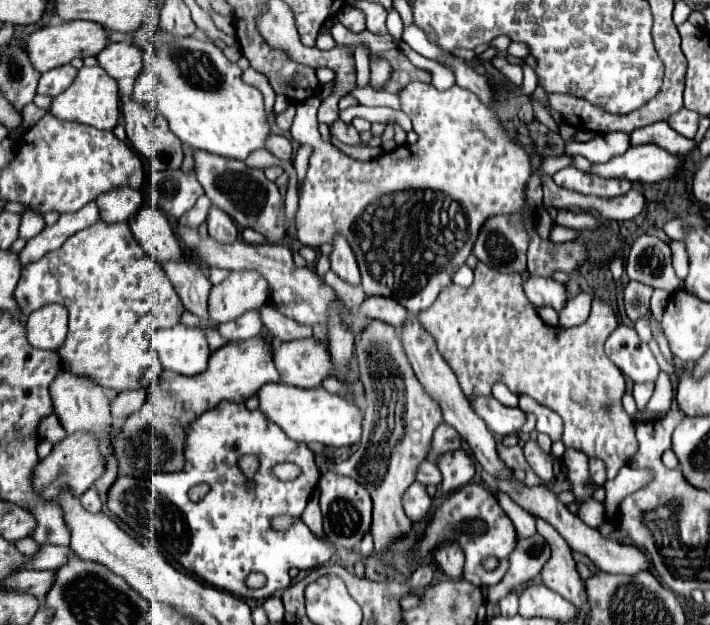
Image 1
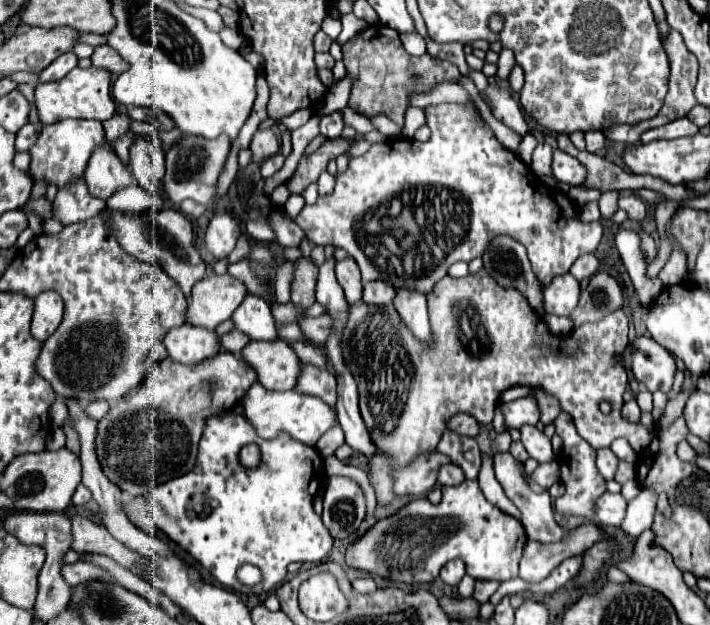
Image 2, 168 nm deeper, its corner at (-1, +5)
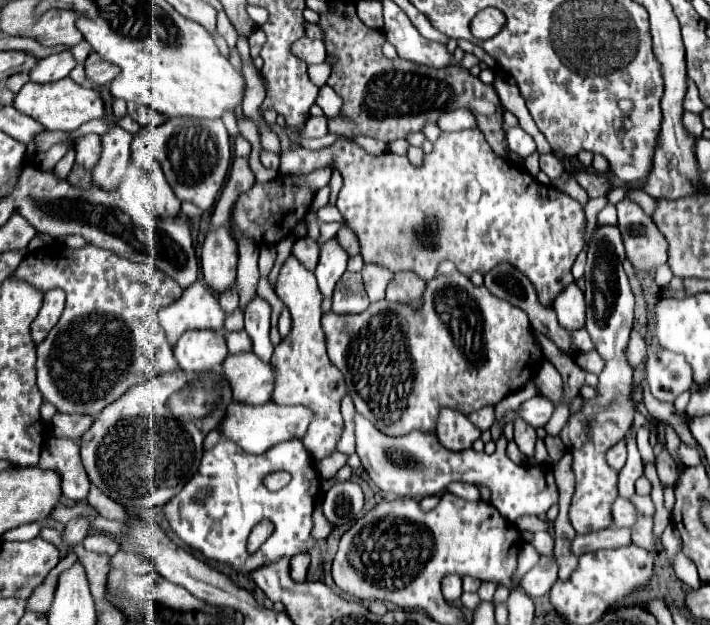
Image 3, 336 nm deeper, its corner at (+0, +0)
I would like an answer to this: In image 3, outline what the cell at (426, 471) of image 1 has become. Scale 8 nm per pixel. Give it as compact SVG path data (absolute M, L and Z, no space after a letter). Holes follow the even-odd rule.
M461 481L449 483L447 491L461 497L461 499L479 499L479 489L475 485L471 485L471 483L461 483Z

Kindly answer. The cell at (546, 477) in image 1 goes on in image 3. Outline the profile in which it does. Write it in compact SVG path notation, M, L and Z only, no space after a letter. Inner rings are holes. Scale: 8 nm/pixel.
M515 419L515 443L517 447L527 455L527 457L533 457L535 455L535 441L537 441L537 435L535 435L535 429L529 427L525 421L521 419Z

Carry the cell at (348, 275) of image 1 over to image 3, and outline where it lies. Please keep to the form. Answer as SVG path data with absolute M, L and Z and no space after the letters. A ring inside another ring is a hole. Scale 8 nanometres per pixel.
M349 273L341 275L337 281L335 293L333 293L333 311L335 313L361 313L369 307L369 299L363 289L361 273Z

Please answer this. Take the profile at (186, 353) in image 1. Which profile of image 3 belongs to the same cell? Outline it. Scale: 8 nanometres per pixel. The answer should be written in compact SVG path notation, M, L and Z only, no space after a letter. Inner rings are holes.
M185 331L173 345L173 355L185 371L219 369L227 357L221 331Z

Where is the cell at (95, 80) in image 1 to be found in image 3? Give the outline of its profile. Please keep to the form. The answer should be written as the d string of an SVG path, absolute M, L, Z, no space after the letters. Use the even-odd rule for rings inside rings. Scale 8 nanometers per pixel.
M69 77L55 81L55 83L45 83L45 85L29 81L17 93L13 105L21 113L39 121L47 131L75 131L83 123L93 121L93 119L101 119L105 115L105 105L101 101L99 91L95 91L93 87L87 87L87 85L79 85Z

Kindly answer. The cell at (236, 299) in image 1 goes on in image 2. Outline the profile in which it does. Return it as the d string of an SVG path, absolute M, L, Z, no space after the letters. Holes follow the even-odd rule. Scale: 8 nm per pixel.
M230 274L204 276L194 284L186 308L186 322L214 330L234 314L246 294L244 282Z

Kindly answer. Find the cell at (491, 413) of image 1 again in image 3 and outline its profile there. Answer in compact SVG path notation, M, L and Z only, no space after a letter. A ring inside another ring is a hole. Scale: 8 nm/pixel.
M533 397L529 401L525 401L517 411L515 411L515 417L517 419L523 419L525 423L529 423L531 427L545 427L545 423L549 421L551 413L555 411L555 405L547 399L547 397Z

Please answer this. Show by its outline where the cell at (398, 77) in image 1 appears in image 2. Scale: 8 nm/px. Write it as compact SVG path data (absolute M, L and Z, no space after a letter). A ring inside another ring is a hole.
M372 24L358 36L350 38L342 46L347 75L352 76L352 90L348 106L356 108L364 116L388 116L396 124L404 124L404 114L410 108L410 96L420 92L432 92L440 82L458 82L462 78L456 64L430 56L410 56L398 38L396 30L382 24Z

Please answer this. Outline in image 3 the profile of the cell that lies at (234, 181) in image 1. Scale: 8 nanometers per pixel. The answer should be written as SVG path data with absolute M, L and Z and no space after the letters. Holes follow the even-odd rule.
M299 239L299 241L293 243L293 255L295 255L305 267L315 269L315 267L317 267L317 259L319 259L319 247L317 247L317 243L315 243L313 239L309 239L309 241Z

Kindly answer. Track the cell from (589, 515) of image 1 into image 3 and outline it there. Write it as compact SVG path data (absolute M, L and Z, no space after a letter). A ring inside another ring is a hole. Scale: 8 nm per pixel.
M617 497L613 503L613 527L631 527L637 519L637 509L629 499Z

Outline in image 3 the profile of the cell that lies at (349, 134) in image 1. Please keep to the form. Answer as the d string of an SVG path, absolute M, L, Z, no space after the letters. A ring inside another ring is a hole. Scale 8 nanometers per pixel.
M311 117L307 123L305 123L305 135L307 137L323 137L329 133L329 127L327 127L327 117Z

